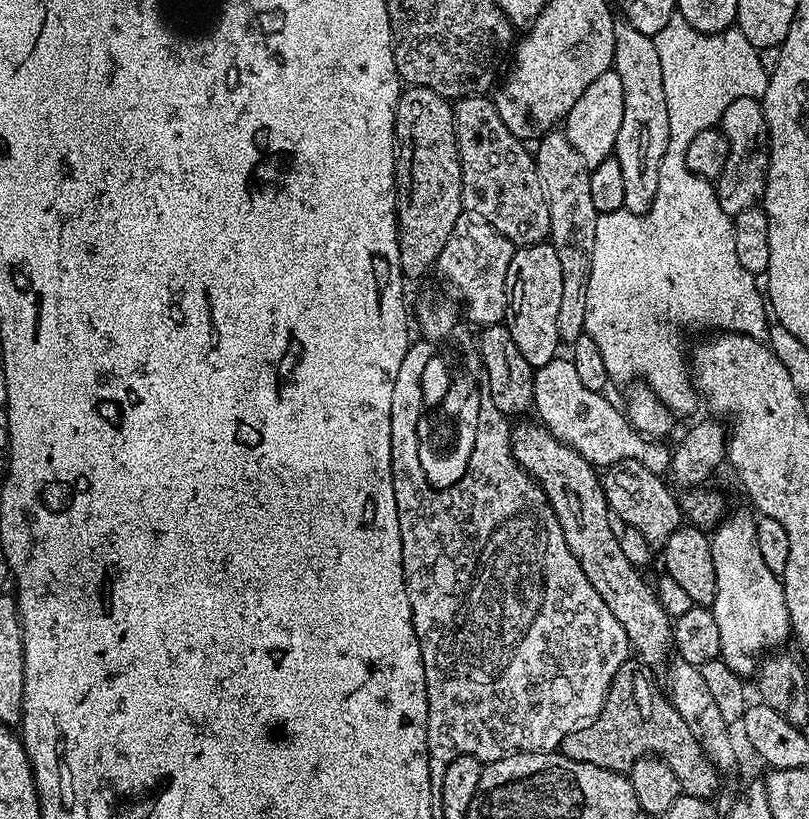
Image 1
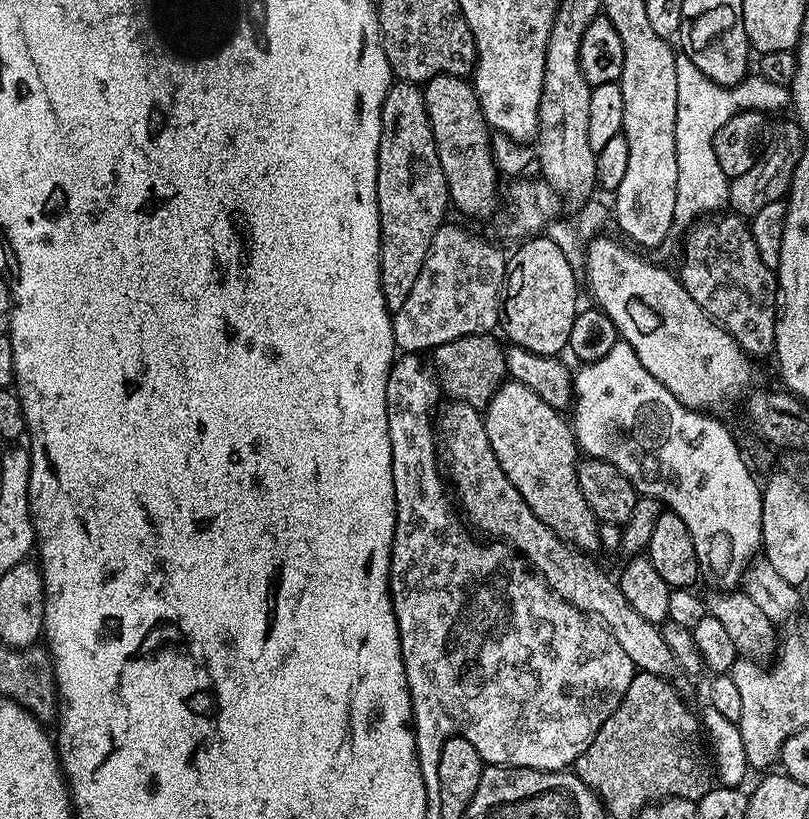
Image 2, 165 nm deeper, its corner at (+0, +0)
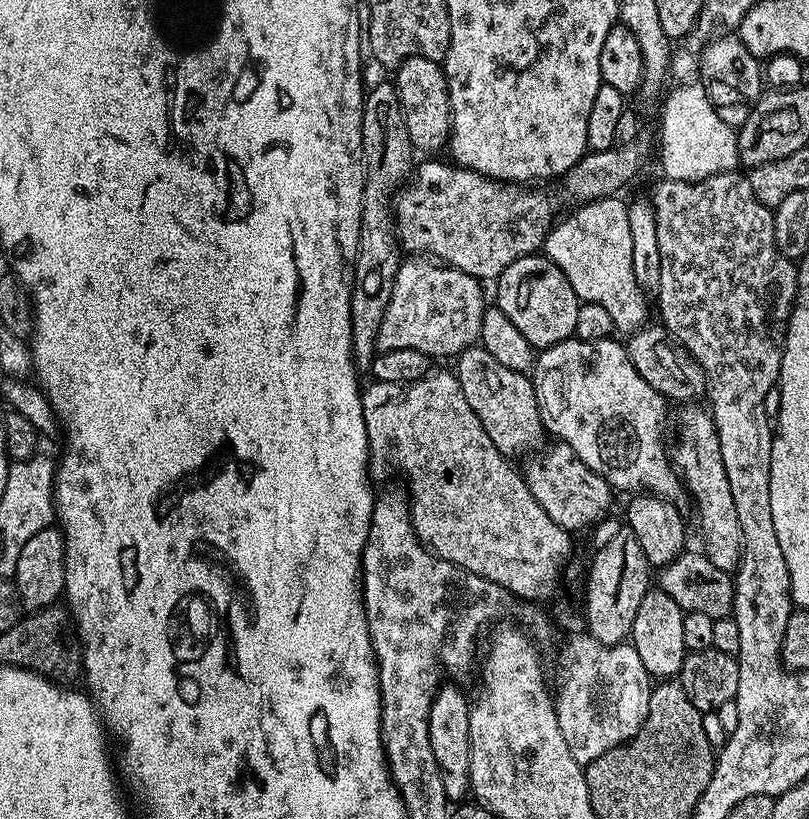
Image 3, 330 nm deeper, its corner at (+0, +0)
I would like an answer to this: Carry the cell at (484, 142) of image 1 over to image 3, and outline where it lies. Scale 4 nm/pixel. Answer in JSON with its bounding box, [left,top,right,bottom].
[394,56,452,154]

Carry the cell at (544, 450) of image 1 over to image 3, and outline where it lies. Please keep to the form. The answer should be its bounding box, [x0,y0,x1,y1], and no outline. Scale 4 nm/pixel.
[454,344,546,458]

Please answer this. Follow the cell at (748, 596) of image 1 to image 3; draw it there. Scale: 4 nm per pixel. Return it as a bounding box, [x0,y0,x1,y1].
[530,338,682,498]

